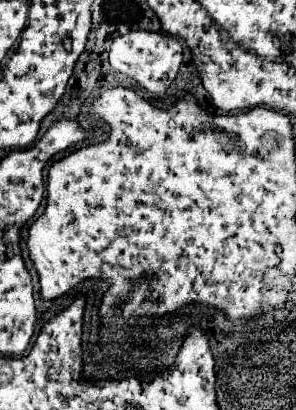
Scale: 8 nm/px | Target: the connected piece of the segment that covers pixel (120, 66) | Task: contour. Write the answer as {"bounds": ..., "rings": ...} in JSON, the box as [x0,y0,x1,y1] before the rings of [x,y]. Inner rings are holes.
{"bounds":[109,30,183,96],"rings":[[[137,30],[137,32],[129,32],[125,36],[117,36],[109,50],[109,64],[117,72],[137,80],[145,90],[149,90],[157,96],[163,96],[167,92],[167,88],[171,86],[171,82],[177,76],[181,60],[183,60],[183,48],[177,38],[167,36],[167,34],[147,32],[147,30]]]}

